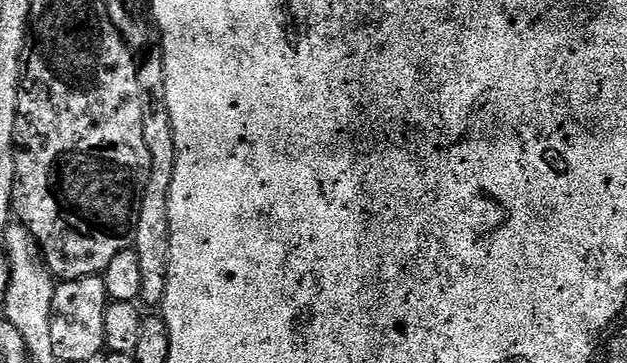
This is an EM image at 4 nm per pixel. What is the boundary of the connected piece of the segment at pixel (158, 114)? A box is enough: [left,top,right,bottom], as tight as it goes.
[134,50,175,305]

